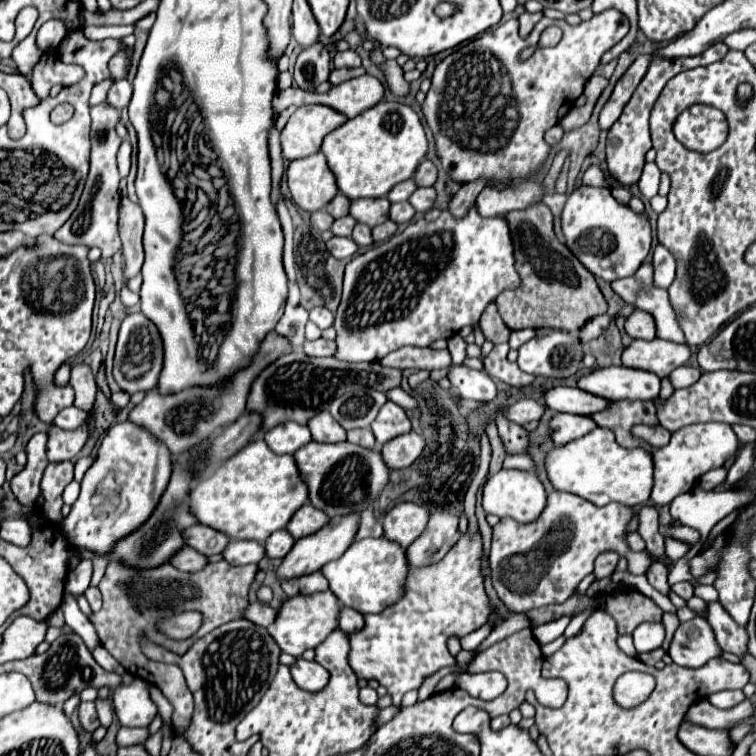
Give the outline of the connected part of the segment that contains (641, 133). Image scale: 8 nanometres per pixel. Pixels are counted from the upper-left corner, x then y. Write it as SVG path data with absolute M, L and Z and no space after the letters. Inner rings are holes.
M721 41L713 47L709 47L707 51L703 51L697 57L689 57L689 59L661 59L655 55L655 59L651 59L651 65L643 77L643 81L639 83L639 87L635 89L631 101L625 105L623 115L619 117L619 121L609 129L609 137L607 137L607 167L611 177L615 177L619 183L623 185L633 185L639 181L643 165L645 165L645 153L651 149L651 133L649 133L649 115L653 109L653 103L657 101L661 89L665 87L665 83L675 77L677 73L685 71L685 69L695 69L695 67L703 67L709 63L715 63L719 59L723 59L727 55L729 47Z

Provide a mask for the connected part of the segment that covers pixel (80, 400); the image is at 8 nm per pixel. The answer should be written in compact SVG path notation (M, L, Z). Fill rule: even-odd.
M87 363L75 365L69 383L75 389L75 407L89 413L93 409L93 403L97 397L97 385L95 385L95 375L93 375L91 367Z

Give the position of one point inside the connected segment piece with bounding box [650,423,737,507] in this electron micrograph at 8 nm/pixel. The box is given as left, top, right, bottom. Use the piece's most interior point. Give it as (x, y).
(699, 448)

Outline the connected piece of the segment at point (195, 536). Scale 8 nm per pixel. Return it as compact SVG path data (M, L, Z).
M195 523L193 527L187 527L183 531L183 539L185 539L185 545L193 547L195 551L199 551L203 555L221 553L225 549L225 545L229 543L227 535L223 535L219 531L213 531L207 525L201 525L201 523Z

